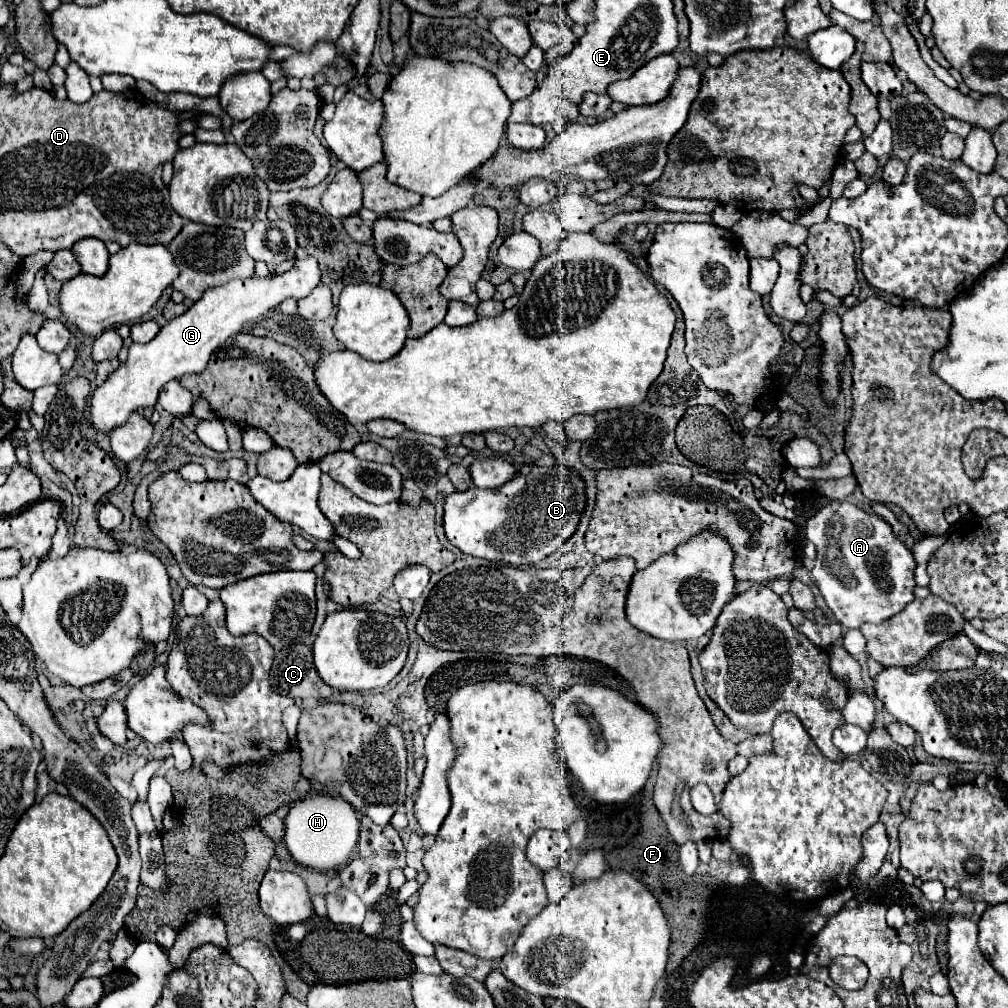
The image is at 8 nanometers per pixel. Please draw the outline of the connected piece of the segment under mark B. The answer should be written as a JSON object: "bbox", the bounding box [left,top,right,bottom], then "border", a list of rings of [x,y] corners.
{"bbox":[444,465,586,567],"border":[[[530,465],[530,473],[516,473],[508,483],[498,489],[470,487],[468,491],[454,491],[444,503],[444,531],[452,545],[462,553],[482,557],[488,561],[502,561],[512,567],[534,565],[546,555],[560,549],[560,545],[570,539],[580,523],[586,509],[586,485],[584,479],[564,465]]]}

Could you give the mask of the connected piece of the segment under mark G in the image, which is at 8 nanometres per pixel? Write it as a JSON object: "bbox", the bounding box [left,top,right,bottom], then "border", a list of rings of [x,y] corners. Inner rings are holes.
{"bbox":[92,257,320,431],"border":[[[304,257],[304,259],[296,259],[292,269],[286,273],[268,273],[266,277],[250,277],[250,279],[236,279],[236,281],[228,281],[220,287],[212,287],[208,289],[186,313],[182,313],[180,317],[174,317],[172,321],[168,321],[160,333],[150,341],[150,343],[132,343],[128,349],[128,359],[124,363],[120,363],[120,367],[92,393],[92,423],[96,429],[100,431],[110,431],[118,425],[122,425],[128,415],[132,411],[140,411],[146,407],[156,405],[158,393],[160,389],[172,381],[172,379],[180,379],[184,373],[200,373],[204,369],[204,365],[210,359],[210,349],[218,349],[220,345],[224,345],[228,339],[236,337],[238,333],[244,331],[244,327],[248,323],[256,323],[260,321],[268,311],[276,309],[284,299],[302,299],[306,297],[318,283],[320,283],[320,269],[314,257]]]}

